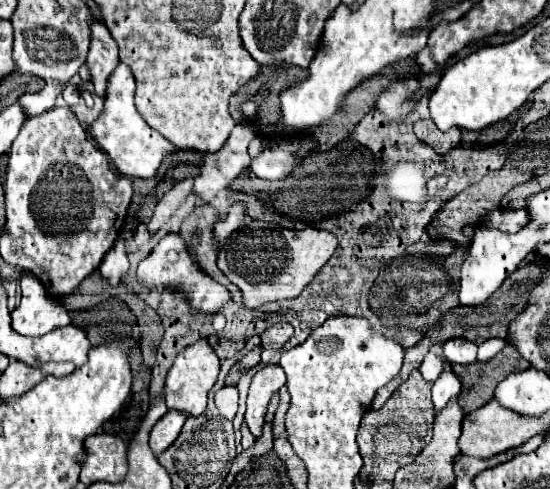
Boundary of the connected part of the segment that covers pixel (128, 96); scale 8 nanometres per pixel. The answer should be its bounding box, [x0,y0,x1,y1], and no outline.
[88,63,176,179]

